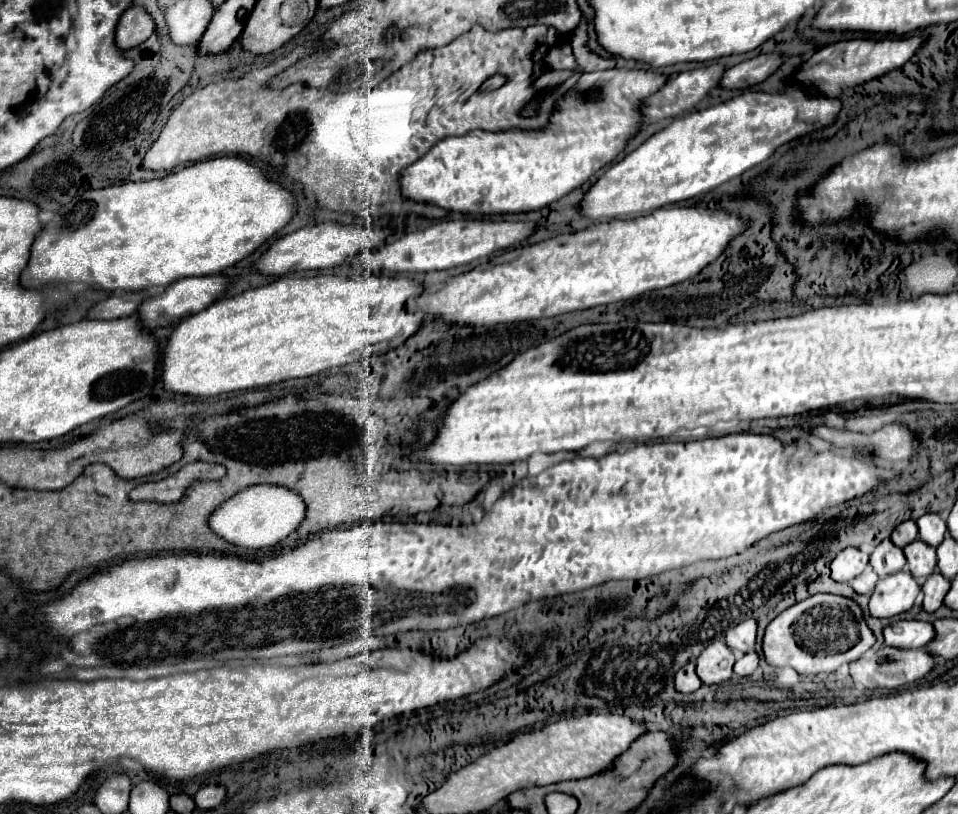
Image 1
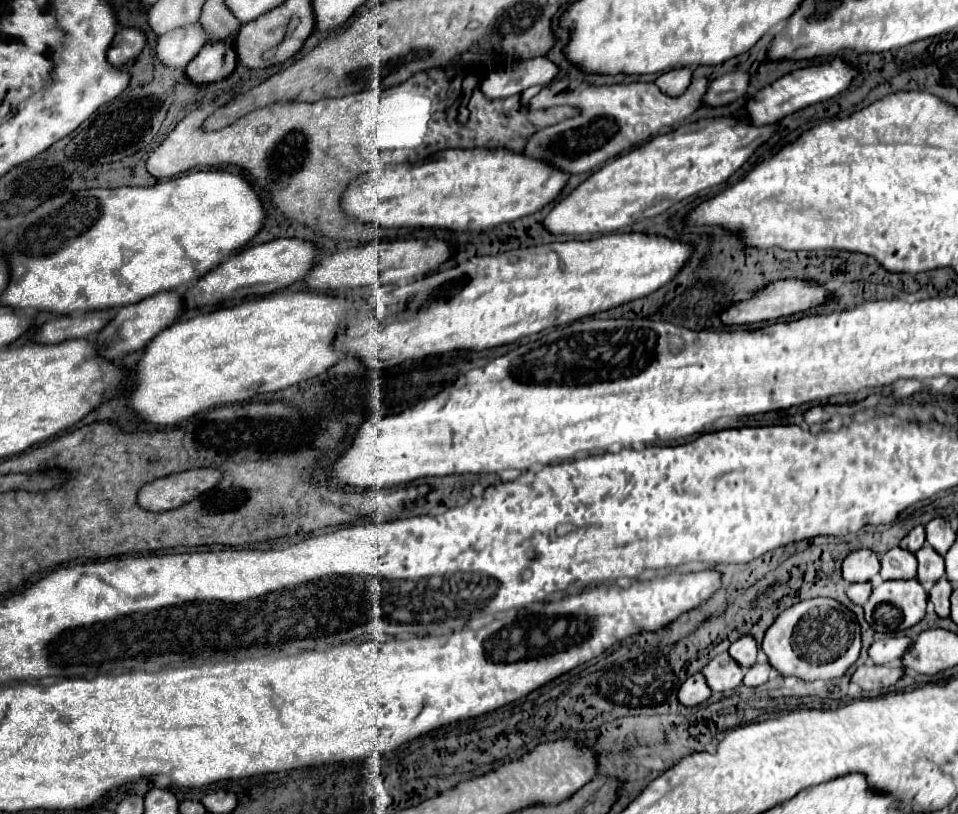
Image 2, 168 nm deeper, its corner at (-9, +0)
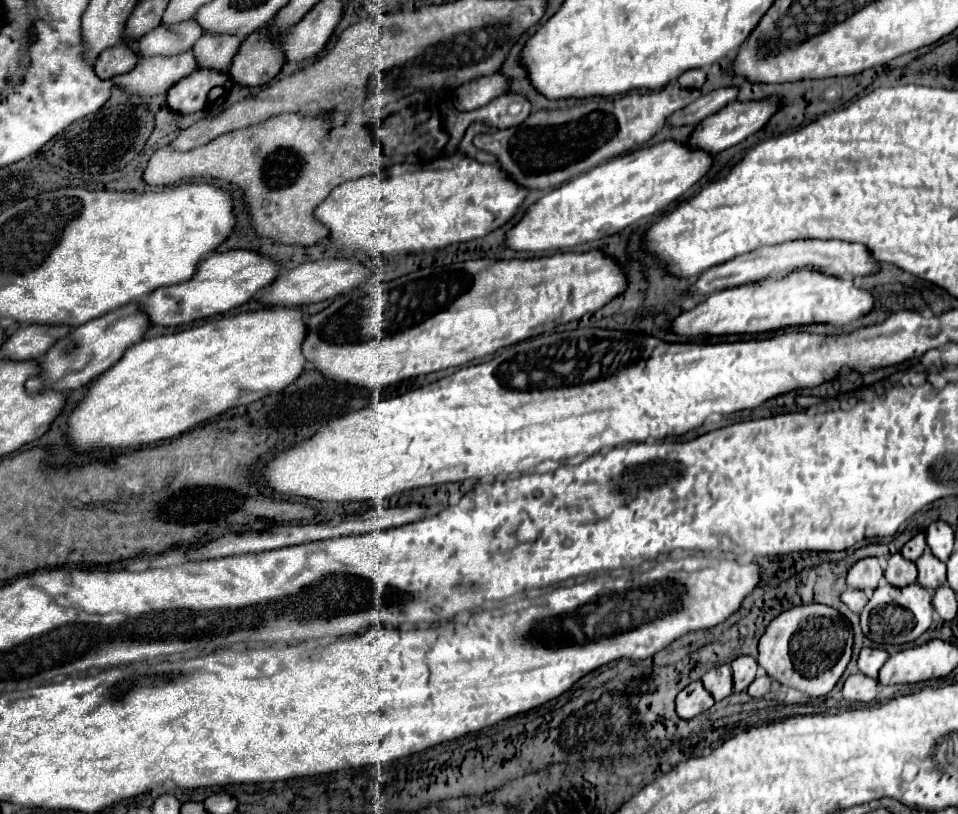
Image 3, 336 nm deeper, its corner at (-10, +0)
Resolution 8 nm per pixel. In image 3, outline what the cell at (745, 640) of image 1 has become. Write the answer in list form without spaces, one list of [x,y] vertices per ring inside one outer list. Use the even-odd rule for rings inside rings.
[[[740,655],[730,665],[734,671],[734,691],[744,691],[756,677],[756,669],[758,669],[756,659],[750,655]]]

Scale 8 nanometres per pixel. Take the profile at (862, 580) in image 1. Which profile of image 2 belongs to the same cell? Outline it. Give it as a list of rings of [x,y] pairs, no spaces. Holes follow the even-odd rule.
[[[853,583],[847,589],[847,597],[855,603],[855,605],[865,605],[867,599],[871,595],[871,583]]]

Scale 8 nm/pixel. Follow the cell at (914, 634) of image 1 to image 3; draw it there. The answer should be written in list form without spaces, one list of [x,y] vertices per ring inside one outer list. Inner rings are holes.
[[[872,647],[862,649],[860,659],[858,659],[858,669],[868,677],[878,677],[878,671],[888,661],[888,657],[890,657],[890,653],[886,649],[882,649],[882,647],[878,647],[878,649],[872,649]]]

